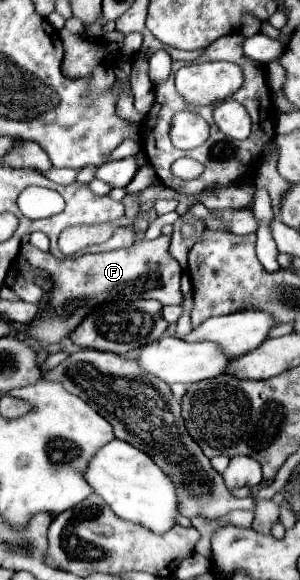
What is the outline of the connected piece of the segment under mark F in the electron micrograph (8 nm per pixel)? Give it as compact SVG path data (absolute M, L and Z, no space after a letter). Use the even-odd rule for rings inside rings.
M158 236L156 240L138 238L134 246L124 250L112 252L98 252L98 254L82 254L78 258L64 258L58 260L50 252L42 252L32 244L24 244L20 254L28 258L32 266L46 270L54 282L54 290L50 296L48 306L42 314L38 314L30 322L30 338L44 340L48 344L60 342L68 336L94 306L102 302L116 302L116 300L138 300L138 298L154 298L162 304L182 304L180 292L180 264L168 252L170 236Z

